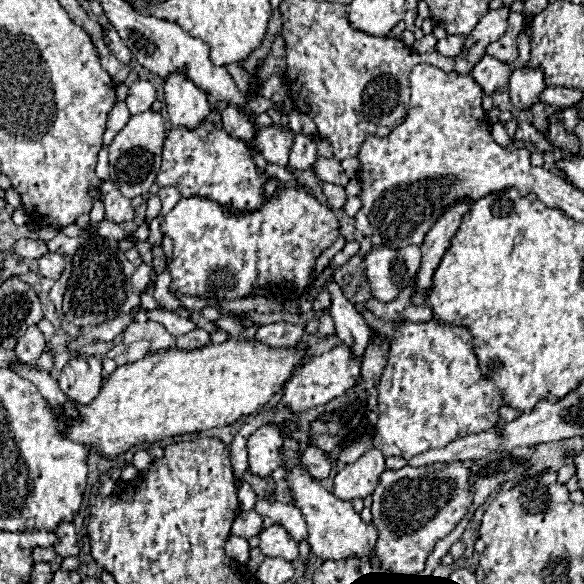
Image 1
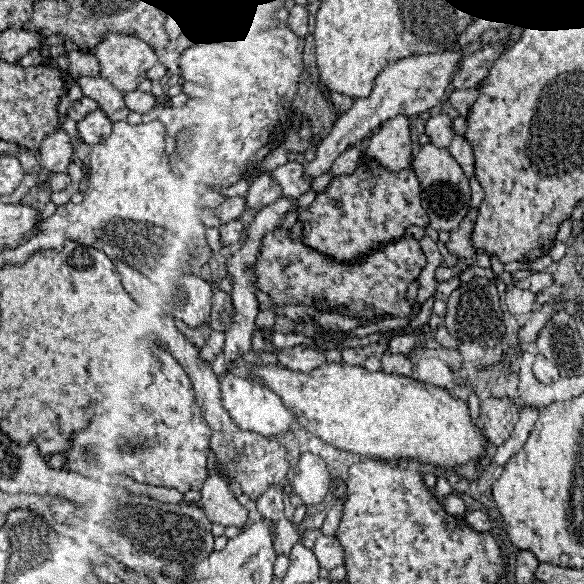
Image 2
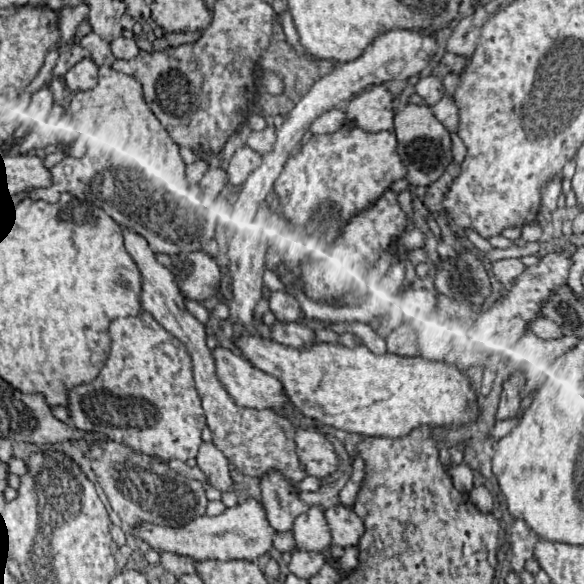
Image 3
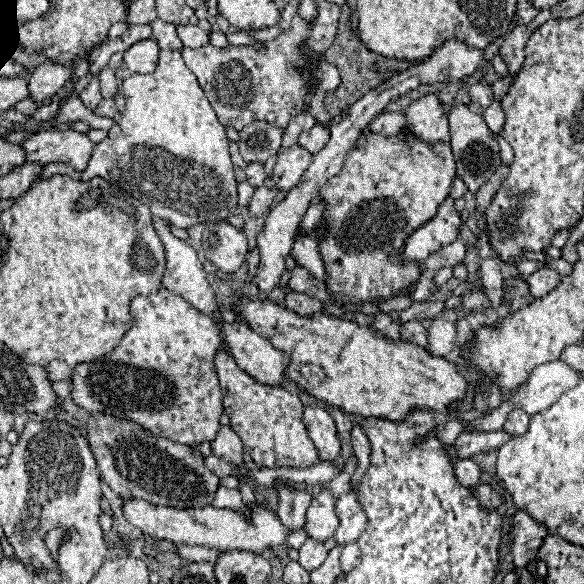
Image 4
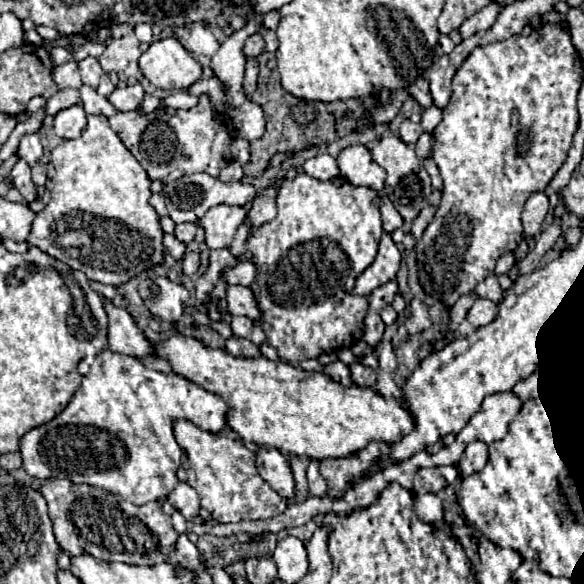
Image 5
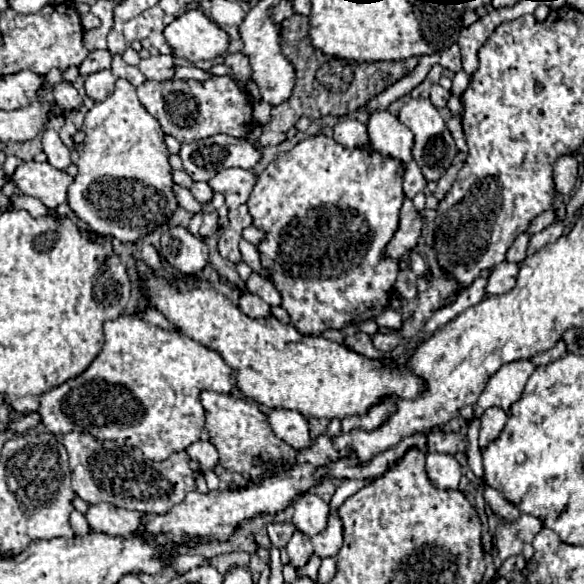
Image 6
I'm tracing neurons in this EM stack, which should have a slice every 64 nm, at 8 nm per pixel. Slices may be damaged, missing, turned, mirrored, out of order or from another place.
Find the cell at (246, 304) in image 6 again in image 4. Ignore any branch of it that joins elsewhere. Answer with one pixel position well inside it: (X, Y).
(301, 304)

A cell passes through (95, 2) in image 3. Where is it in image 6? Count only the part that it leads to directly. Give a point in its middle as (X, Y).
(116, 42)

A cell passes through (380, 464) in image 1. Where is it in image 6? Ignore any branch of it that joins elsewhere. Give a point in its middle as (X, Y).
(202, 452)

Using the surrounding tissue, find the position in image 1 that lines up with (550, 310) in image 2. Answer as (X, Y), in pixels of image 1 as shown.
(22, 280)

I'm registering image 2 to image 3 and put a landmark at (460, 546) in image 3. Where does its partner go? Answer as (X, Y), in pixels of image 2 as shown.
(454, 570)

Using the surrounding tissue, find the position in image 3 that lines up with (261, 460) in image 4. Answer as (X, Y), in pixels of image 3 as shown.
(246, 473)

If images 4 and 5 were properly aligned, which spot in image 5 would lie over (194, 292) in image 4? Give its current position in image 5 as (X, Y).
(140, 352)

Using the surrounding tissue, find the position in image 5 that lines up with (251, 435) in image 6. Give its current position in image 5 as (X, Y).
(231, 475)

